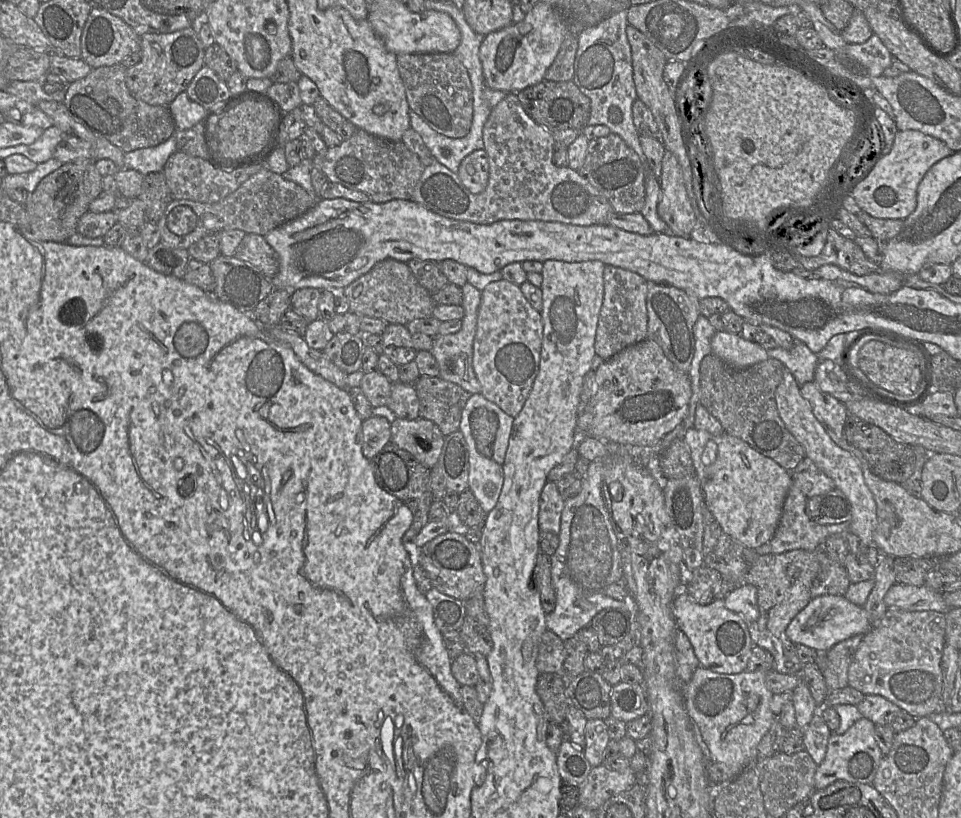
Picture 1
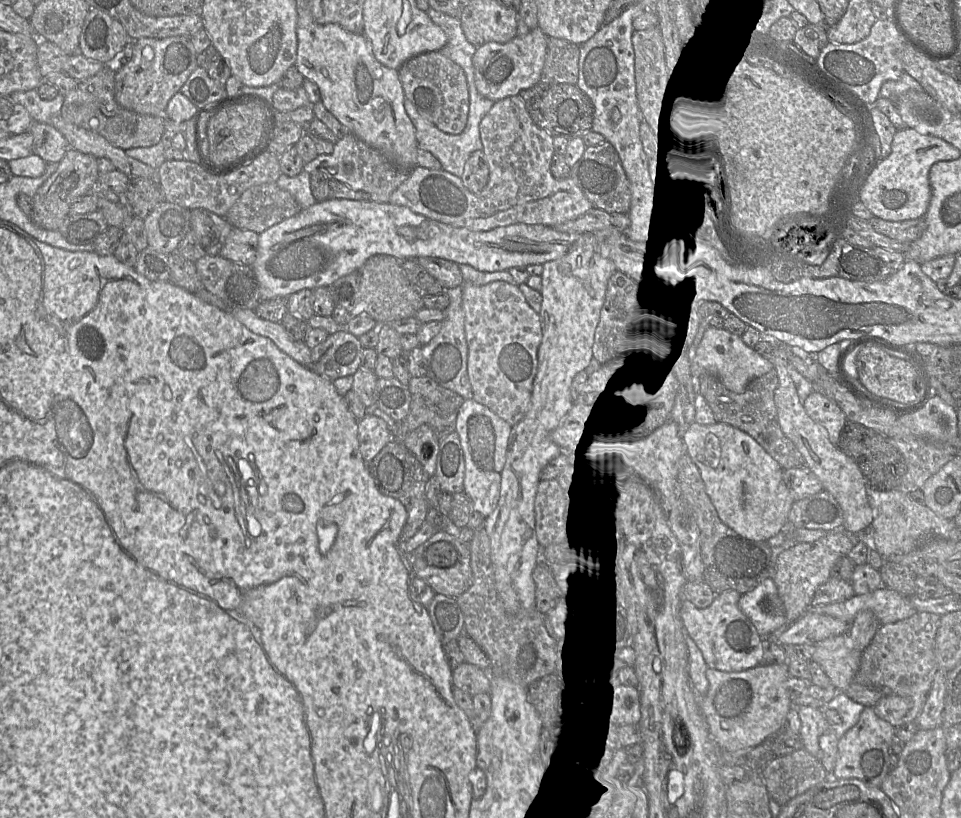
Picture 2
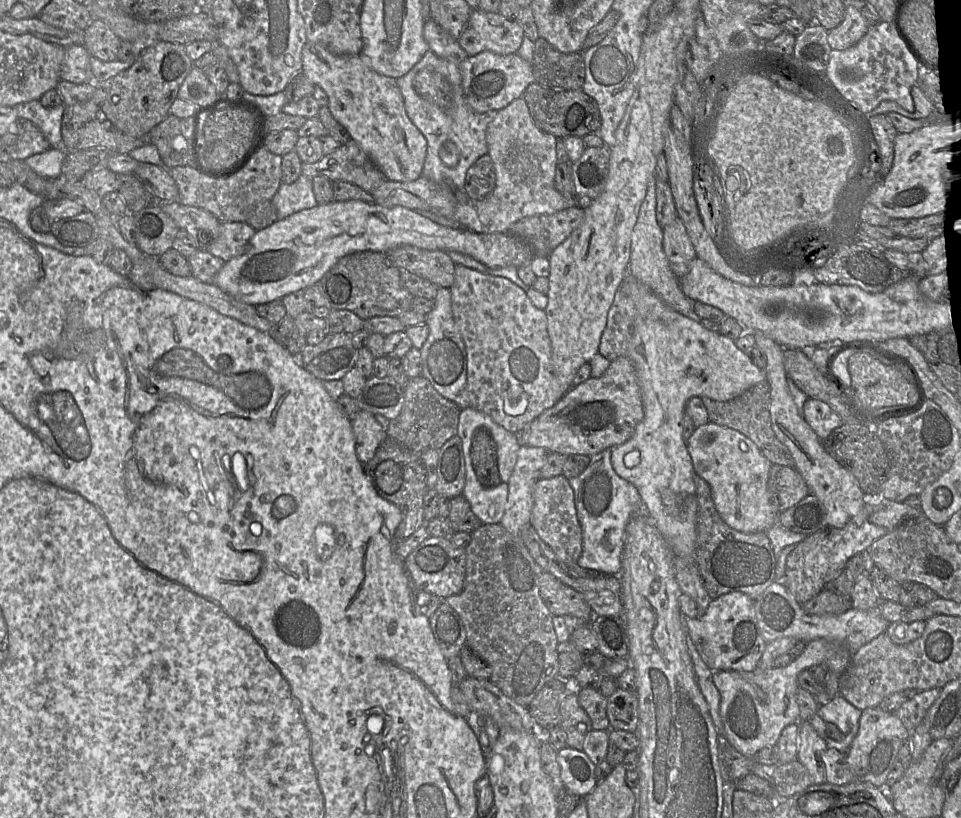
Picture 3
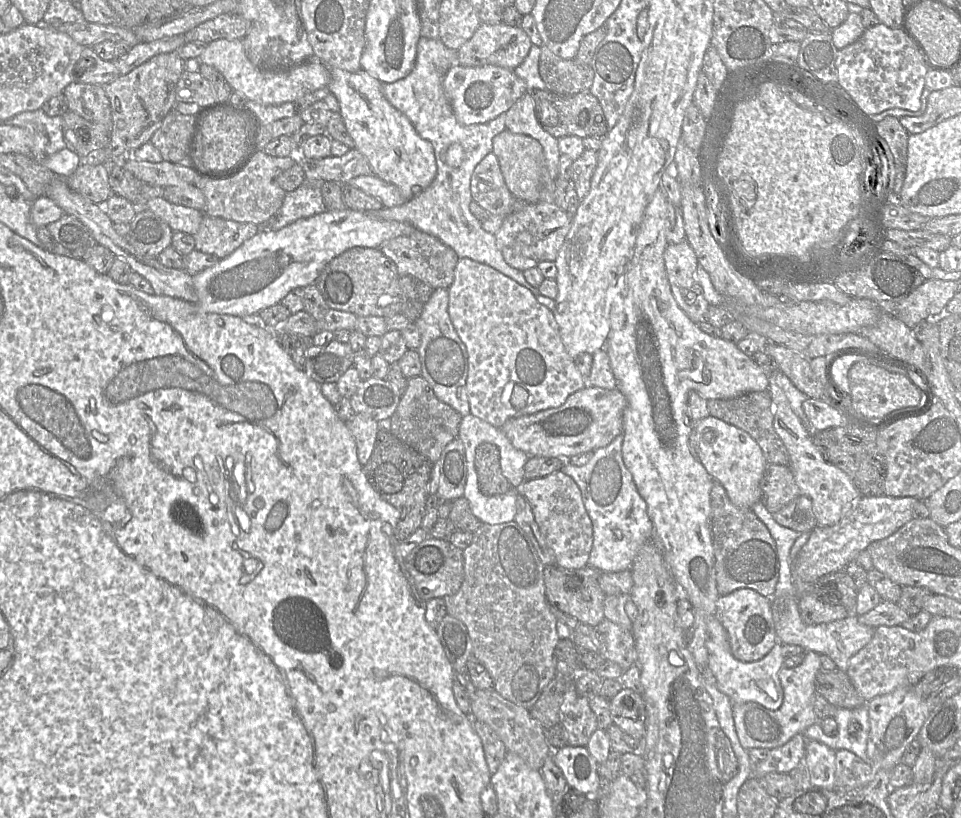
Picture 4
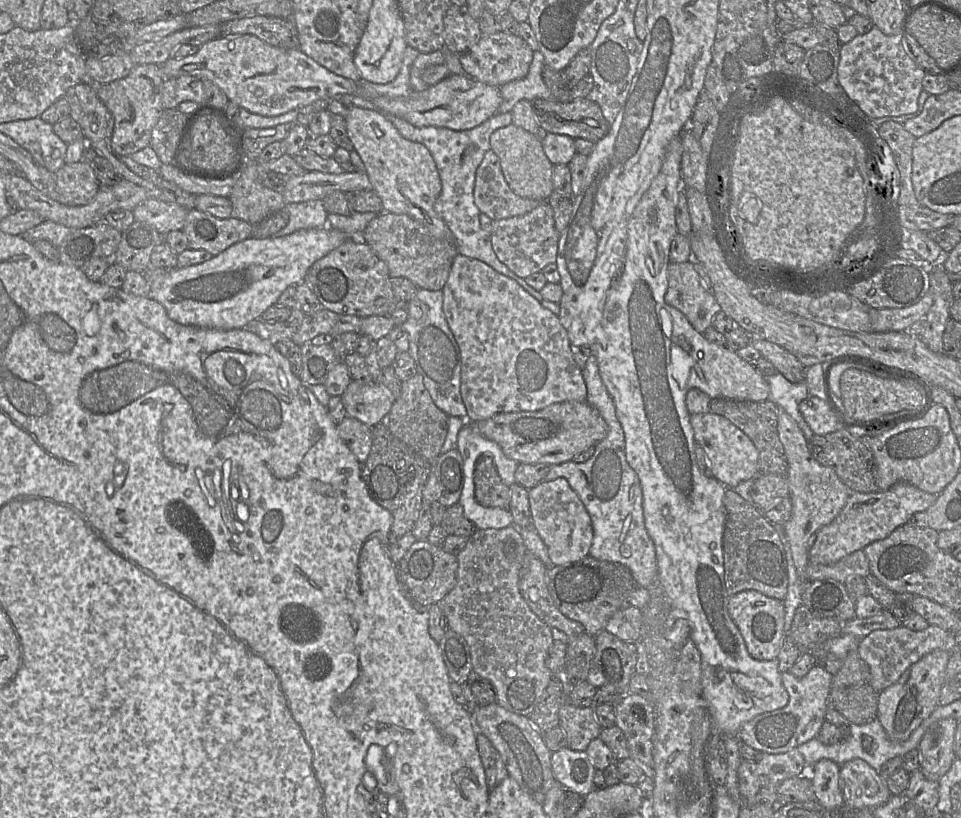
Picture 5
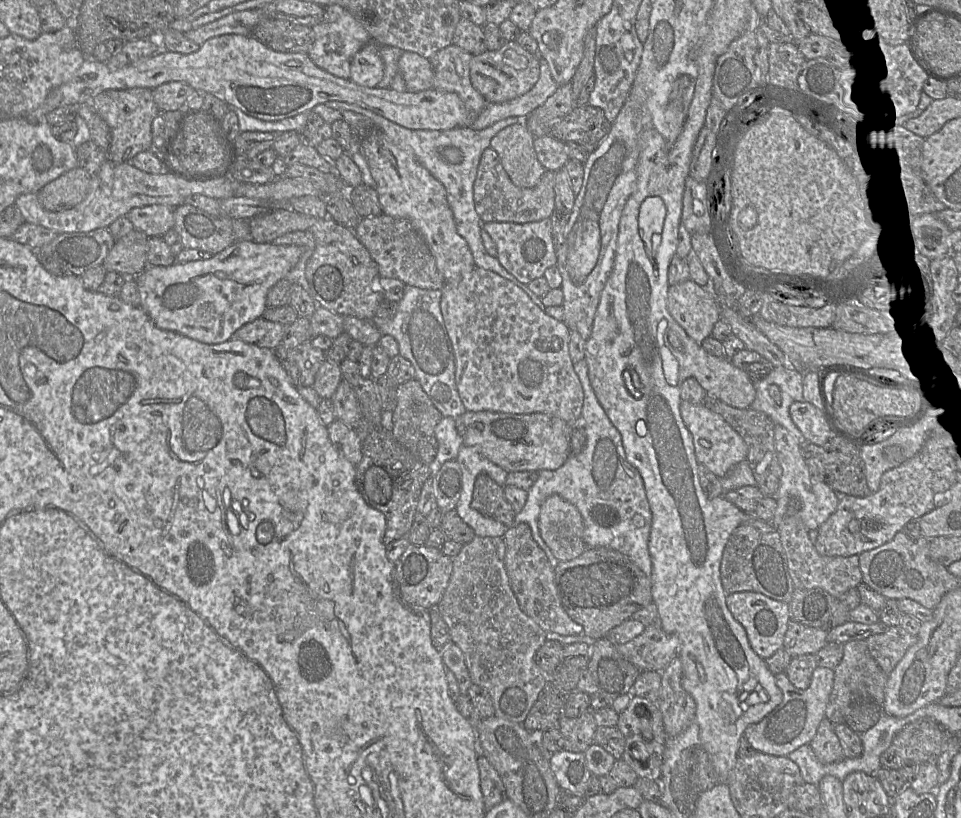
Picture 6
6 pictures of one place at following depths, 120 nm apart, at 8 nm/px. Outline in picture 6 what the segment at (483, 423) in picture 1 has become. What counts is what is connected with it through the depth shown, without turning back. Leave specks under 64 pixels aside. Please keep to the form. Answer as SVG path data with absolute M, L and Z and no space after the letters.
M482 472L476 476L471 507L507 527L514 525L516 513L505 497L504 486L499 485L486 473Z

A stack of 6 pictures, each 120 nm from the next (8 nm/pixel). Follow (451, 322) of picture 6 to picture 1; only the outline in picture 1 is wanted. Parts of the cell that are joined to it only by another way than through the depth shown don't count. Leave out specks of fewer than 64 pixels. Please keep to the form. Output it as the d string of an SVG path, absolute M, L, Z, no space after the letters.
M502 279L481 290L473 369L481 385L480 393L513 418L522 410L538 375L542 341L541 313L527 301L519 285Z

